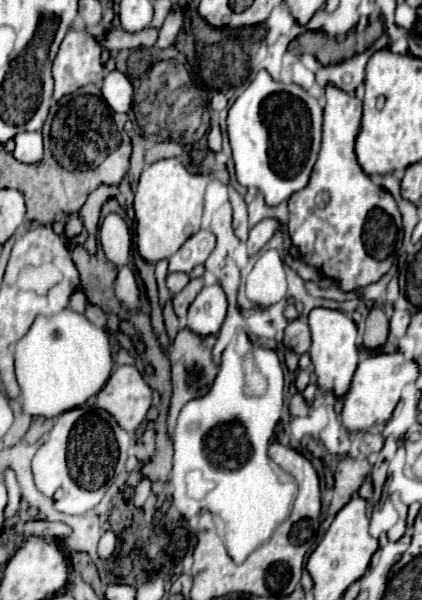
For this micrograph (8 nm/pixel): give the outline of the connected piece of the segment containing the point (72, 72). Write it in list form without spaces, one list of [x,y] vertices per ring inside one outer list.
[[[69,30],[53,62],[53,98],[59,100],[85,84],[99,82],[103,76],[101,46],[95,42],[93,30]]]

